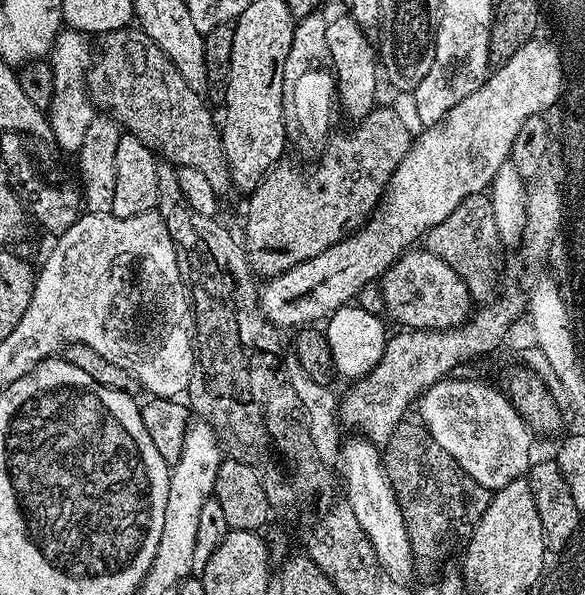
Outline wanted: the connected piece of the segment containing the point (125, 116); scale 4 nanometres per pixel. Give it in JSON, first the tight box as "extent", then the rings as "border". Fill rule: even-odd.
{"extent":[86,27,231,195],"border":[[[136,27],[115,29],[113,32],[101,34],[97,41],[99,41],[99,43],[96,43],[95,47],[93,48],[93,54],[89,60],[88,73],[86,75],[88,94],[93,102],[93,106],[97,110],[108,114],[113,120],[119,122],[123,130],[126,130],[131,136],[136,136],[142,140],[144,145],[153,152],[156,152],[161,156],[163,156],[163,154],[166,155],[167,157],[165,158],[169,162],[172,162],[177,166],[184,165],[197,168],[198,171],[201,171],[201,173],[206,175],[206,179],[208,179],[210,182],[210,187],[213,187],[218,195],[224,195],[224,192],[226,192],[228,189],[231,190],[231,177],[229,175],[228,163],[225,159],[224,141],[221,128],[218,126],[217,120],[215,123],[214,117],[201,98],[203,96],[199,93],[199,90],[190,87],[190,85],[186,82],[186,79],[182,77],[182,73],[178,71],[176,67],[174,67],[173,61],[168,56],[166,56],[165,52],[162,51],[162,49],[158,47],[158,45],[154,43],[154,41],[150,39],[148,35]]]}

